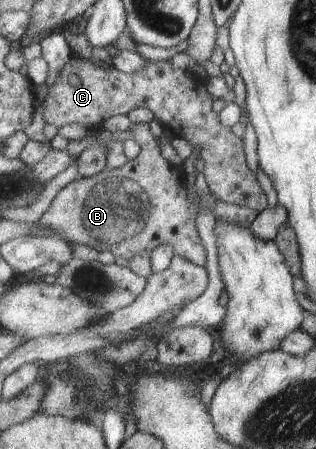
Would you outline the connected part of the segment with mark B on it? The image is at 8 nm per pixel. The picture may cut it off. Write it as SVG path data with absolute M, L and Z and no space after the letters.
M131 124L129 131L141 147L139 155L120 168L105 169L96 176L72 181L55 197L38 226L54 229L56 235L74 246L93 246L127 260L142 251L171 244L176 255L205 266L208 253L196 224L200 206L197 189L191 204L183 171L163 157L158 138L153 137L149 124Z

